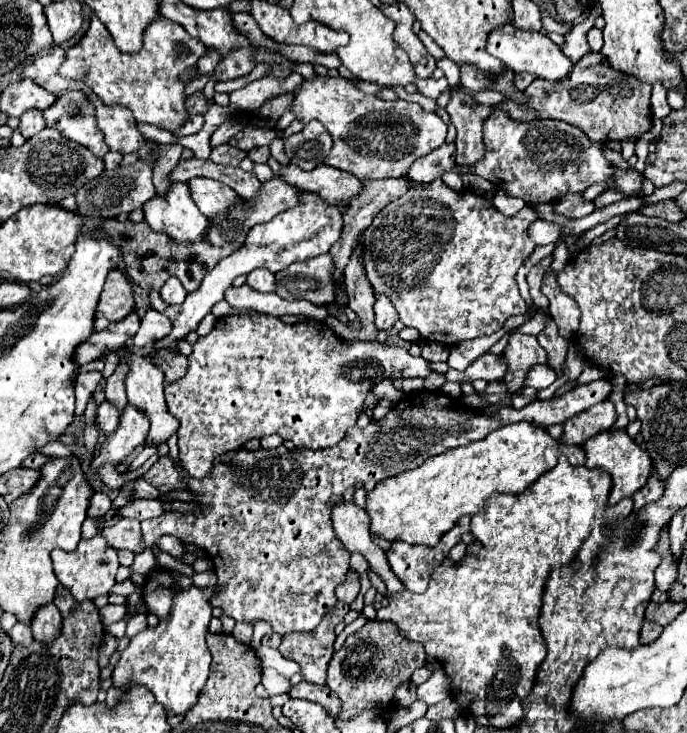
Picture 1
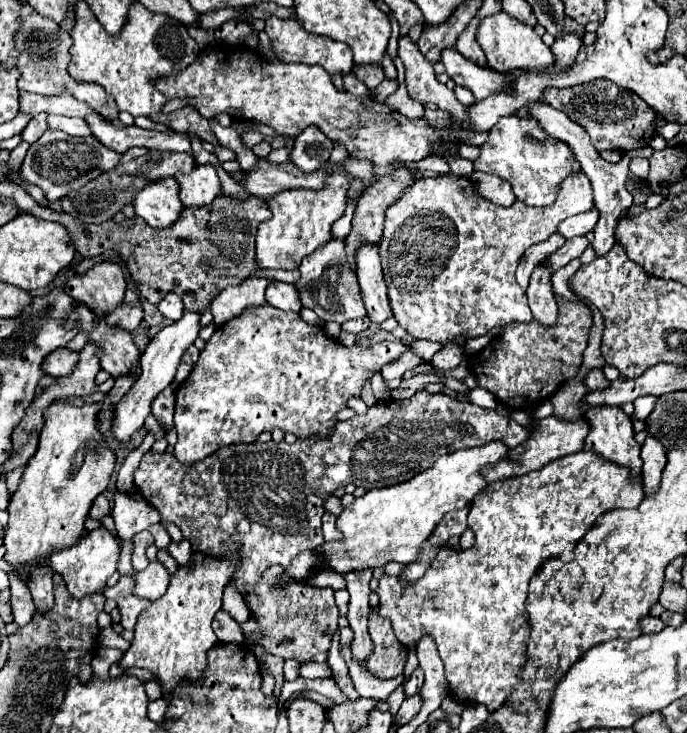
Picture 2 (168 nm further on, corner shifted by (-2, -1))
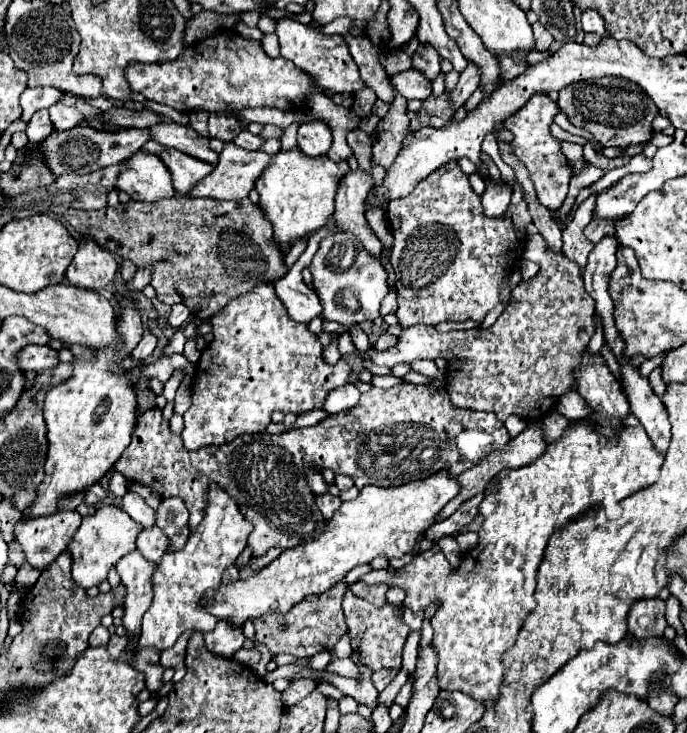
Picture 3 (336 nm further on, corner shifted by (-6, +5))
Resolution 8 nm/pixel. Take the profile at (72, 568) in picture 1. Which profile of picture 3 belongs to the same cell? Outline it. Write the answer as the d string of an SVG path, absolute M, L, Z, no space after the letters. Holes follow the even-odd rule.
M99 506L93 516L83 518L79 530L67 544L67 552L71 554L71 560L73 560L75 584L81 588L91 588L105 582L109 570L115 568L115 564L125 554L135 550L135 538L139 532L141 532L141 526L133 522L133 518L117 506Z

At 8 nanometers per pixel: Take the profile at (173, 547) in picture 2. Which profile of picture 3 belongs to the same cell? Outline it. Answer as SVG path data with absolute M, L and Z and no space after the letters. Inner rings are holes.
M163 498L157 510L157 526L167 534L169 548L167 550L181 550L189 538L187 528L189 512L179 498Z

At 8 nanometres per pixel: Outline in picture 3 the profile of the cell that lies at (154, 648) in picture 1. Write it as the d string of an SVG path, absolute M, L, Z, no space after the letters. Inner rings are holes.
M219 486L209 488L209 506L205 510L203 522L189 534L189 540L183 550L165 554L163 560L157 564L153 584L155 584L155 598L151 608L143 616L143 628L137 642L137 648L143 650L147 646L155 650L171 648L183 632L199 630L211 632L217 626L217 618L211 618L207 610L203 610L205 592L217 590L221 586L223 572L235 564L237 556L247 546L247 536L253 530L251 522L243 518L239 506L231 500L227 492Z

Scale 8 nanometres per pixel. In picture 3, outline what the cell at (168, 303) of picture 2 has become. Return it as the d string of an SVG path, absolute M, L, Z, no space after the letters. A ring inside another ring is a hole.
M173 304L173 306L171 306L169 324L171 324L173 328L181 328L189 318L191 318L191 310L187 310L187 306L183 306L183 304Z

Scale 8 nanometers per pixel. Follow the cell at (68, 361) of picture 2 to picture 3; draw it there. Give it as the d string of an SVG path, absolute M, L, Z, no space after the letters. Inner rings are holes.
M25 346L17 356L21 370L49 370L59 364L59 350L51 346Z

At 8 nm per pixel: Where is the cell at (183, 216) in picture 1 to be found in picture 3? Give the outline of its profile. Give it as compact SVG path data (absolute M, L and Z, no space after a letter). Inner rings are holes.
M137 152L127 160L127 168L117 178L117 190L123 190L131 200L157 202L163 198L173 198L175 190L171 186L171 172L163 166L161 158L155 154Z

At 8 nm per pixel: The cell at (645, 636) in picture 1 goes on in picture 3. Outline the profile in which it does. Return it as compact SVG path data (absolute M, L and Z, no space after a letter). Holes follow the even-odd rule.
M661 598L639 600L631 606L629 612L629 632L635 638L649 638L649 636L663 636L667 628L665 620L665 602Z

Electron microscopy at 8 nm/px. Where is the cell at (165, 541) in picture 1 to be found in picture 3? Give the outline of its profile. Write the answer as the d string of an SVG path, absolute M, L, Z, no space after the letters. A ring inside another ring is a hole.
M127 492L123 496L123 510L141 526L153 526L155 524L155 510L147 506L143 496L135 492Z

